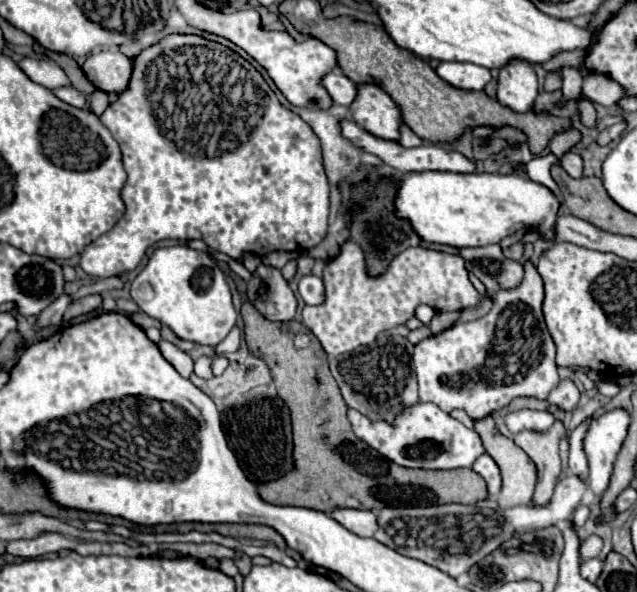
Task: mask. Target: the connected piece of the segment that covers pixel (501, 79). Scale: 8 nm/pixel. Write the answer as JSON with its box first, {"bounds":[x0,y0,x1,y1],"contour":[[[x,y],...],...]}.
{"bounds":[498,60,538,112],"contour":[[[510,60],[500,68],[498,76],[498,102],[516,110],[526,112],[534,106],[538,94],[536,72],[526,60]]]}

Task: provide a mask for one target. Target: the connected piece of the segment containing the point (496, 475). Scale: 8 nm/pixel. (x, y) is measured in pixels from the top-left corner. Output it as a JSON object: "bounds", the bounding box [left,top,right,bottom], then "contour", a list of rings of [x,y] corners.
{"bounds":[472,454,502,498],"contour":[[[484,454],[484,456],[480,456],[480,458],[474,462],[472,470],[478,472],[478,474],[486,480],[486,484],[488,484],[488,496],[490,496],[490,498],[498,496],[498,492],[500,492],[500,482],[502,482],[502,480],[500,480],[500,470],[498,470],[496,462],[494,462],[488,454]]]}

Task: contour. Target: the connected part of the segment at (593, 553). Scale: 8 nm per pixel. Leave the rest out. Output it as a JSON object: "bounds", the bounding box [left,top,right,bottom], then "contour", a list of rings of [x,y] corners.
{"bounds":[580,536,602,560],"contour":[[[590,536],[580,544],[580,558],[588,560],[588,558],[596,558],[600,554],[602,548],[602,540],[598,536]]]}

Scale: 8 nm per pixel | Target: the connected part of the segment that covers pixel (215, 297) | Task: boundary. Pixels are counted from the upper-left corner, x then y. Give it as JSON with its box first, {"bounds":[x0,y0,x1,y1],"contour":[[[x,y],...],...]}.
{"bounds":[130,246,236,346],"contour":[[[186,246],[158,248],[130,288],[132,300],[148,316],[170,326],[182,340],[216,346],[236,324],[232,294],[226,276],[206,254]]]}

